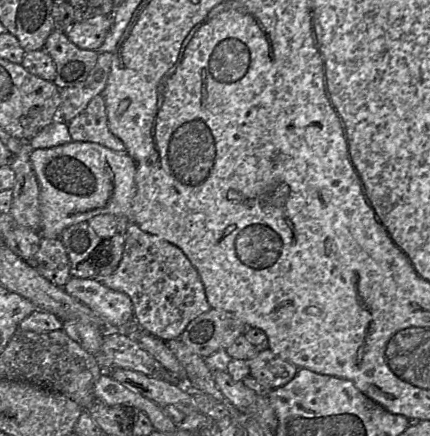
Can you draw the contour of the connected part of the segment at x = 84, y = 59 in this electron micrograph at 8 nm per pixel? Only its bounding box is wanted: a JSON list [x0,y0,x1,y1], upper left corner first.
[42,30,99,89]

